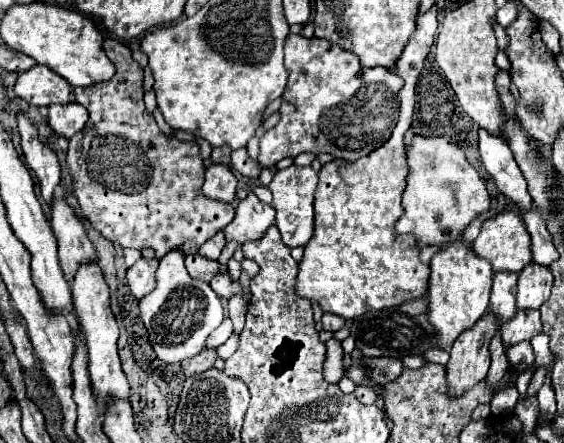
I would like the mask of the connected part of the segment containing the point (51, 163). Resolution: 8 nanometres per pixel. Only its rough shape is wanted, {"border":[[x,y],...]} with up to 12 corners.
{"border":[[17,114],[25,164],[51,204],[61,180],[55,152],[39,142],[35,124]]}

